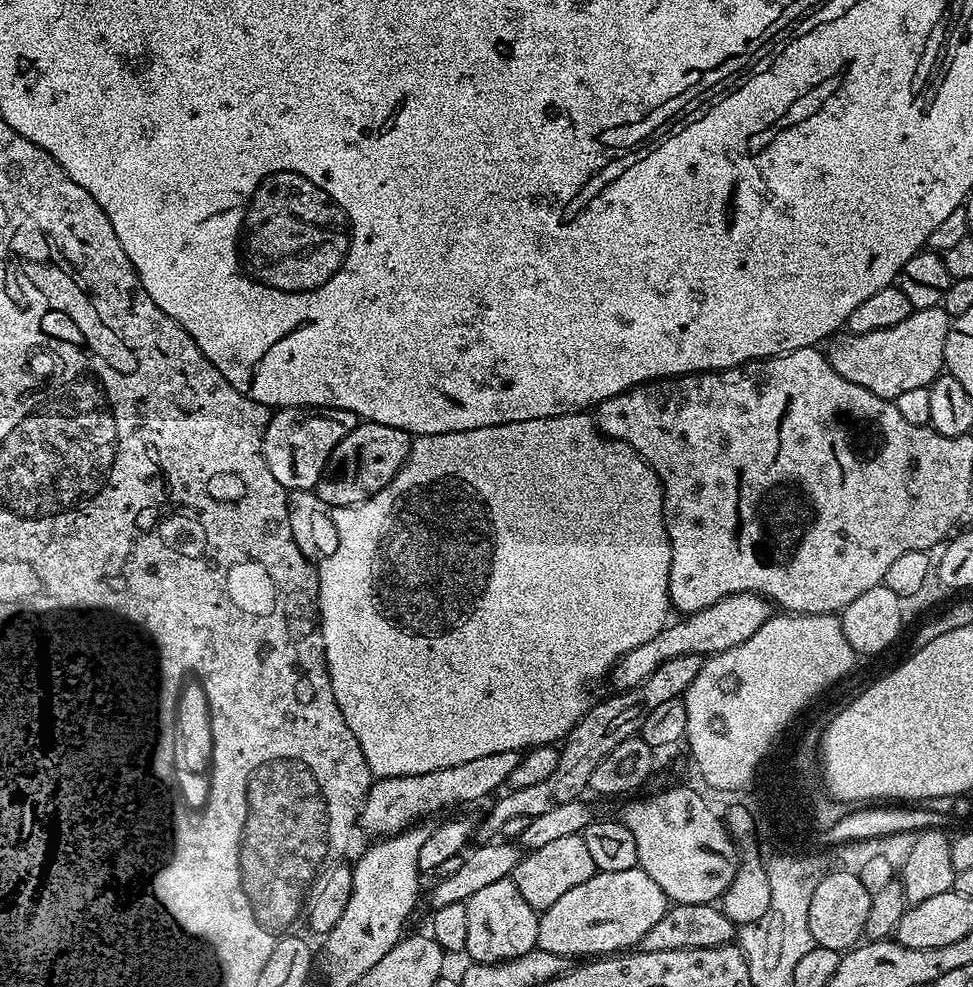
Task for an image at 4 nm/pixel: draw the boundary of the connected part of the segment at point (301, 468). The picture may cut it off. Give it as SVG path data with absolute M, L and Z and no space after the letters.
M282 408L271 413L264 435L264 461L270 466L270 474L278 478L285 490L306 492L315 489L320 475L328 466L332 451L356 429L358 417L341 408Z

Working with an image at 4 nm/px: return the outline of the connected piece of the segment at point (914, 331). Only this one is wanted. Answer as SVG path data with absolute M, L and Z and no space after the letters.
M943 307L918 308L902 318L898 326L870 330L861 336L833 335L827 341L826 355L830 366L842 378L870 390L870 394L878 394L883 400L895 401L898 394L927 388L941 375L949 323L950 317Z

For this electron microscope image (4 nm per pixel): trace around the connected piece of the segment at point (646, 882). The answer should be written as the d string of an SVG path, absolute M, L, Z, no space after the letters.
M639 866L630 870L597 872L582 882L582 886L574 886L574 890L562 894L554 906L539 913L536 948L565 958L603 958L620 954L635 949L669 907L670 901L662 886Z

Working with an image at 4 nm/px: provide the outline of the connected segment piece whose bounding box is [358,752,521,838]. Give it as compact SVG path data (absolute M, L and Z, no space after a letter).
M518 752L486 754L486 758L462 762L462 766L439 768L417 776L385 776L377 779L358 809L360 828L369 832L372 838L383 838L408 829L423 821L423 816L432 816L443 808L452 808L455 804L472 804L483 796L491 797L507 785L520 758L521 753Z

